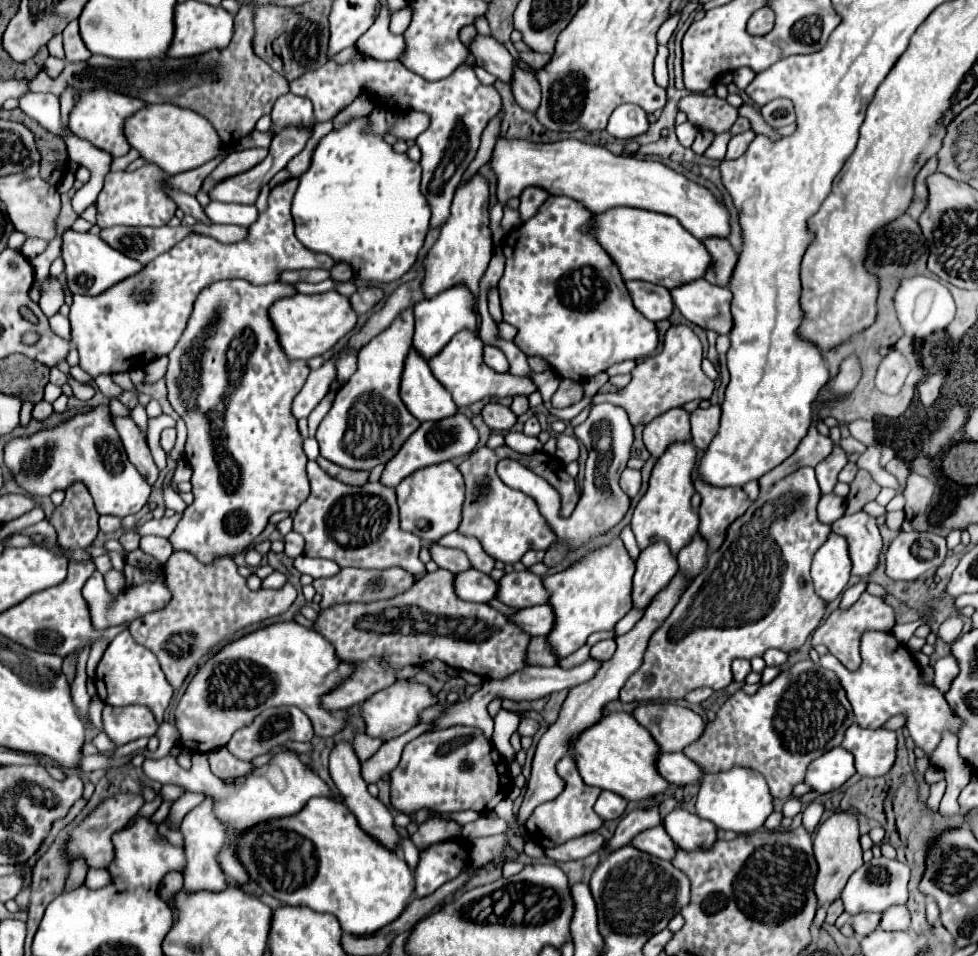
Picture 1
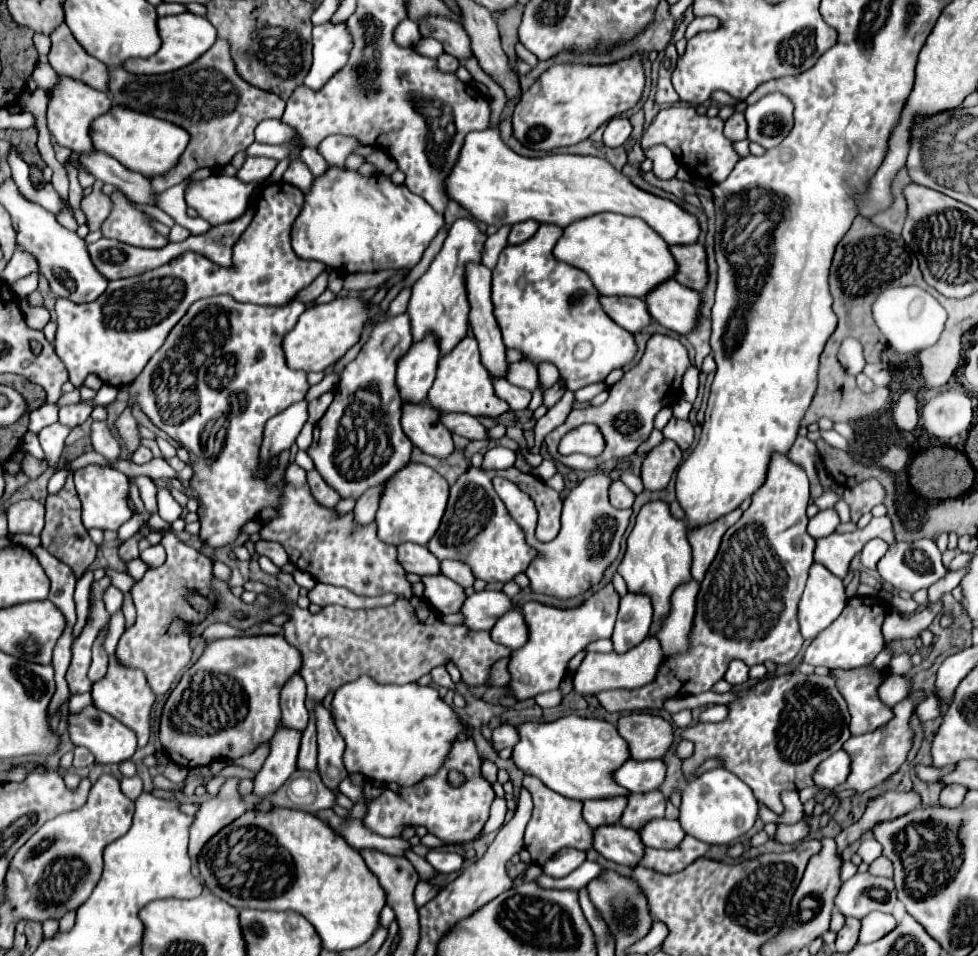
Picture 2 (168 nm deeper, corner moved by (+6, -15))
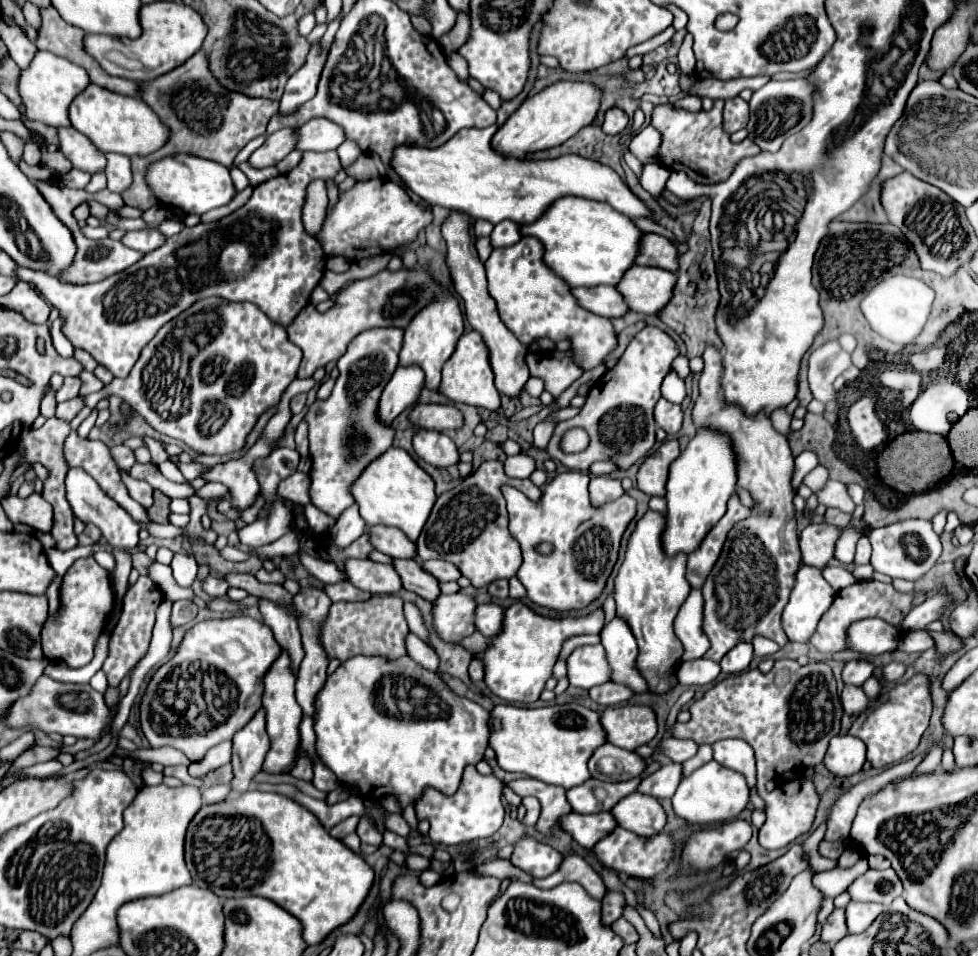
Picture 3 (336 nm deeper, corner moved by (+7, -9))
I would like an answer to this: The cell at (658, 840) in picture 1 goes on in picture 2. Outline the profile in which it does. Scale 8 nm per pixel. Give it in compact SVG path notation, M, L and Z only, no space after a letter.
M621 823L593 829L593 849L605 859L629 865L631 869L643 857L643 847L639 833L623 827Z

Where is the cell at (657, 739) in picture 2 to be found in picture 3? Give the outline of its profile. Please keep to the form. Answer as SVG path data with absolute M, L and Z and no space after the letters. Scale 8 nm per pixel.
M644 705L608 707L602 713L602 725L606 725L608 743L628 751L650 743L658 731L656 713Z

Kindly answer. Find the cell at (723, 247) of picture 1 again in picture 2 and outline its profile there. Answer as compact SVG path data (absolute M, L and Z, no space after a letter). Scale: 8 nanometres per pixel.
M671 245L671 255L675 255L675 263L679 263L679 271L675 271L677 283L701 291L707 283L707 263L703 245Z

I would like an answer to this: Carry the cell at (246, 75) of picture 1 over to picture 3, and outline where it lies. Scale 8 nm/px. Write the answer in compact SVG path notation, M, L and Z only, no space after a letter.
M206 51L194 53L180 67L140 83L140 99L172 129L172 137L164 149L158 149L150 157L132 157L132 173L134 183L128 191L122 193L124 203L130 207L138 207L142 211L158 205L154 191L146 183L146 171L156 161L176 153L188 153L194 157L218 161L224 167L230 167L238 151L256 135L266 133L266 121L278 111L278 101L272 99L252 99L244 93L228 91L218 83L214 73L210 71Z

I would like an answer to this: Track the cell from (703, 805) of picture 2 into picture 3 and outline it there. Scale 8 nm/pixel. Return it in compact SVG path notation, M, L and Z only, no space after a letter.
M710 761L696 769L690 777L684 777L672 797L672 805L678 817L692 825L720 825L726 821L734 821L748 805L750 789L742 773L720 767L716 761Z

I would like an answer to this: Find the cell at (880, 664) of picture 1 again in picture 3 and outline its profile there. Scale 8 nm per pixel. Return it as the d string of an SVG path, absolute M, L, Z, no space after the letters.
M844 685L842 705L844 705L844 713L846 715L858 717L860 713L864 713L870 707L870 699L866 697L862 687L858 687L858 685Z

